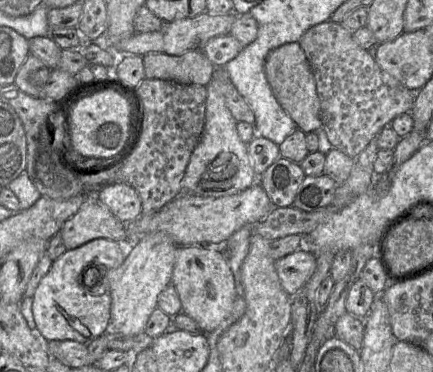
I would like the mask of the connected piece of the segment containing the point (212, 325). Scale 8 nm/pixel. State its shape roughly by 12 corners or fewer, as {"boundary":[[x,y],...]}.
{"boundary":[[178,246],[171,284],[204,333],[237,297],[220,246]]}

